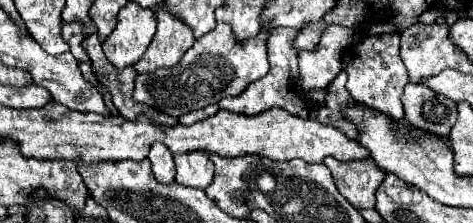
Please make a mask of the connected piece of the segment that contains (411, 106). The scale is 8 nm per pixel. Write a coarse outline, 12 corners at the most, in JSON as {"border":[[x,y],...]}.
{"border":[[407,84],[401,102],[409,124],[447,136],[457,104]]}

